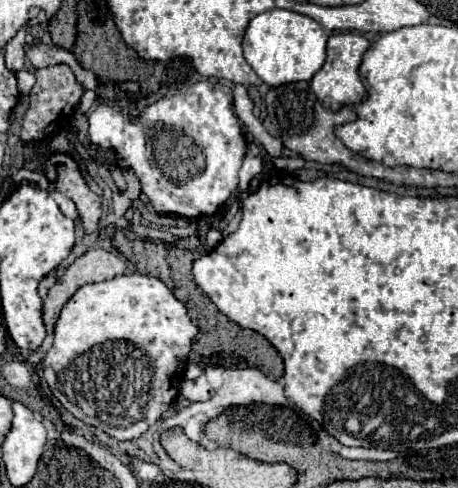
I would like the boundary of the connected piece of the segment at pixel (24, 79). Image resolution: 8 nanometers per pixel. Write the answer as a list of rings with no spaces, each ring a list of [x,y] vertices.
[[[19,71],[17,73],[17,83],[19,83],[19,91],[23,93],[23,95],[27,95],[29,91],[31,91],[31,87],[35,85],[35,75],[31,73],[31,71]]]

